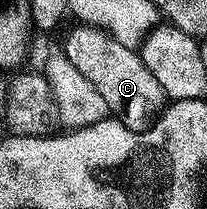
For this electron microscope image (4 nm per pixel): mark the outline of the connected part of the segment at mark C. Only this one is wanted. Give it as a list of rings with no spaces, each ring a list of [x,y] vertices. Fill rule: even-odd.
[[[75,25],[67,37],[65,53],[82,75],[86,77],[105,97],[108,112],[130,131],[138,132],[146,128],[165,106],[165,96],[157,77],[145,69],[145,61],[138,50],[121,45],[121,41],[111,38],[95,27]]]

